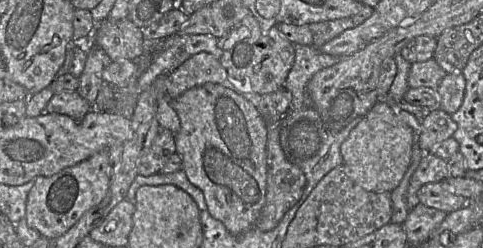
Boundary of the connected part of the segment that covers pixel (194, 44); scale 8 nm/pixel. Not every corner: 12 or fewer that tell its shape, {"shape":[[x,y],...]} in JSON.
{"shape":[[175,34],[153,44],[140,91],[199,52],[219,59],[211,35]]}

